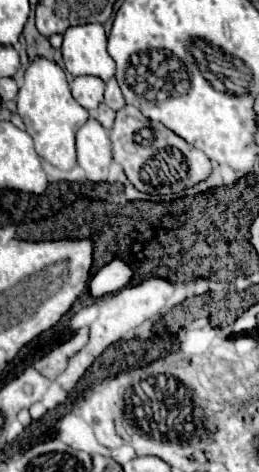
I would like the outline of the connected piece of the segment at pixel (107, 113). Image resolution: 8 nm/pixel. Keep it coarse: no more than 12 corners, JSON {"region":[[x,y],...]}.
{"region":[[99,104],[95,118],[103,128],[111,128],[115,112],[107,104]]}

